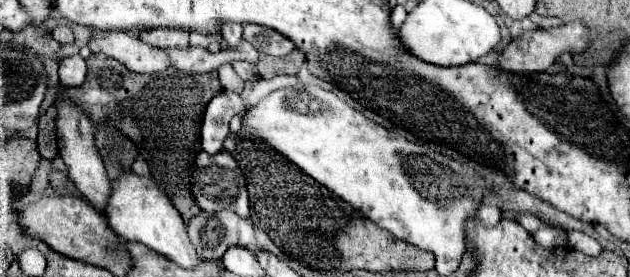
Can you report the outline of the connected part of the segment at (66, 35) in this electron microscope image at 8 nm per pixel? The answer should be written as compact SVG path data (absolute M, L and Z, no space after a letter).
M57 25L51 35L53 35L53 39L57 39L63 45L65 43L73 43L73 31L67 25Z

